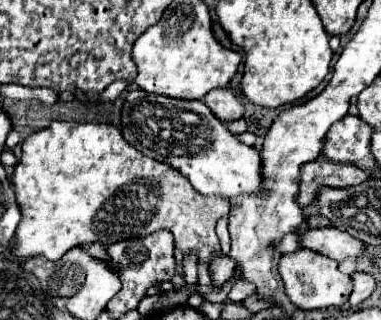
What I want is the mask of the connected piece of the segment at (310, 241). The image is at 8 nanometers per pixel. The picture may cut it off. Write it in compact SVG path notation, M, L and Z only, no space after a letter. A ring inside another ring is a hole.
M334 226L304 232L302 246L310 248L314 252L320 252L336 262L342 262L346 258L358 258L364 254L364 244L358 238L350 236L344 230L338 230Z

